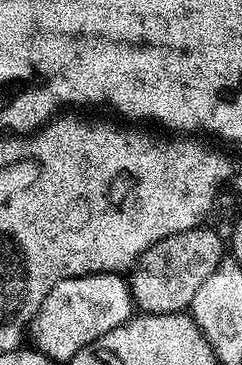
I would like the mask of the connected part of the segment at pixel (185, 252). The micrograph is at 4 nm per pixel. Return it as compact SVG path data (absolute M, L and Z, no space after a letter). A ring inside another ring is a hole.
M197 226L170 234L144 251L138 266L130 272L130 287L143 313L170 314L191 309L198 286L202 286L202 282L206 282L206 278L210 278L210 274L214 274L214 270L226 259L225 237L223 240L208 227Z

